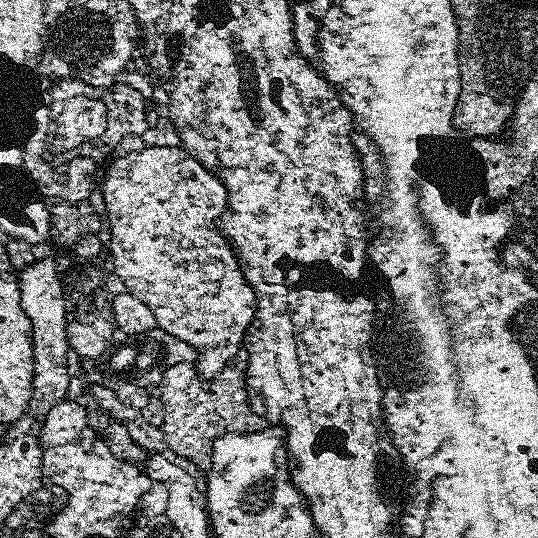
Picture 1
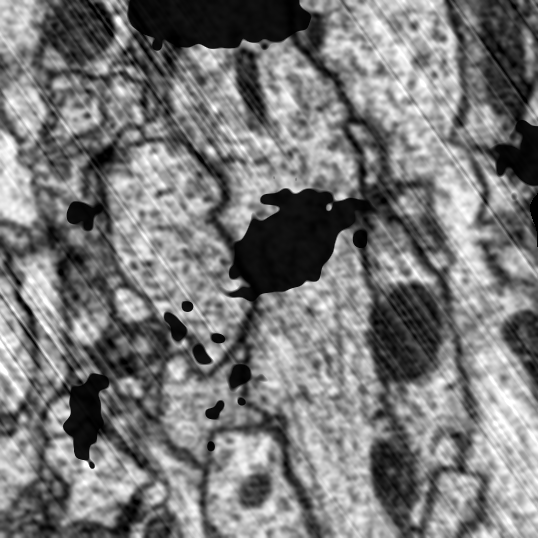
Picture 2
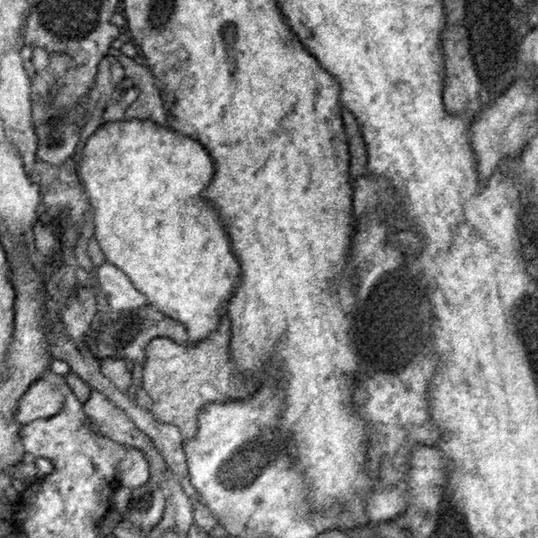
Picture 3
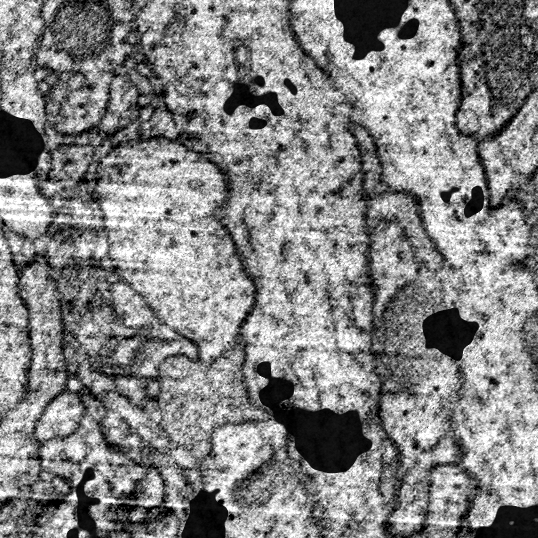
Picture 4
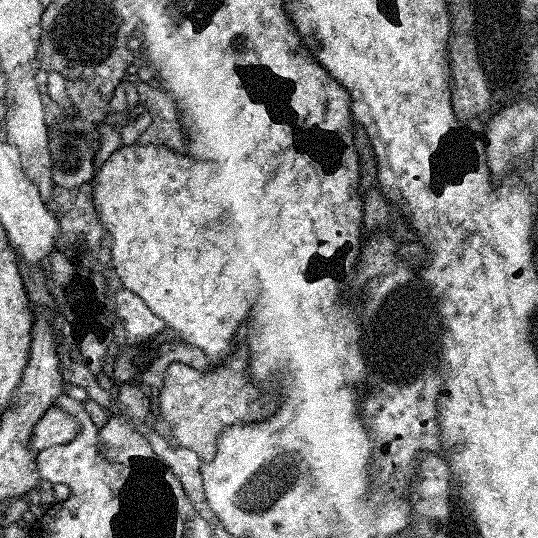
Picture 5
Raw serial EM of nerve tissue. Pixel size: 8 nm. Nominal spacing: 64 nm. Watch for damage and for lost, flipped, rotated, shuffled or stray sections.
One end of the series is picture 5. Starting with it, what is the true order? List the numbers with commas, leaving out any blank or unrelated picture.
5, 3, 4, 1, 2

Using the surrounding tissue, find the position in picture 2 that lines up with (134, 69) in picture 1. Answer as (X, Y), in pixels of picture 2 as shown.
(132, 61)

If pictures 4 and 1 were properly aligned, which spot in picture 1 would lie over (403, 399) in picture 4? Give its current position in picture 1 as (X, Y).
(405, 407)

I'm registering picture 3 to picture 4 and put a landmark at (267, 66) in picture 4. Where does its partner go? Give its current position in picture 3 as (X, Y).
(254, 48)

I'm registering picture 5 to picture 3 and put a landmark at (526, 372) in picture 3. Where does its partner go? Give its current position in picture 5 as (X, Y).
(537, 383)

